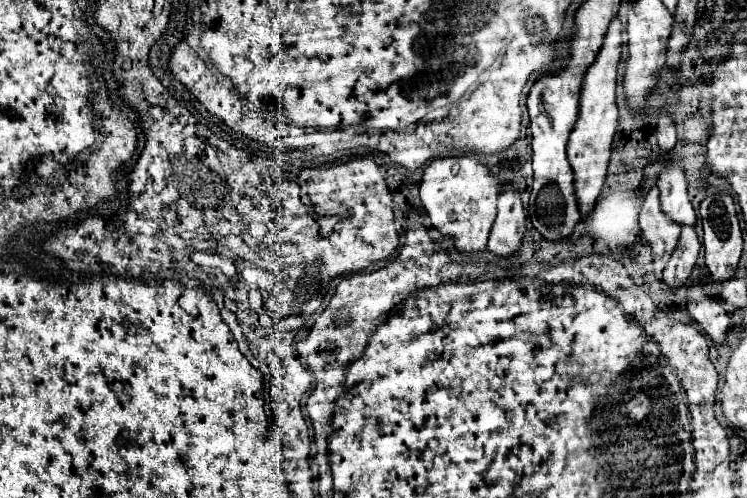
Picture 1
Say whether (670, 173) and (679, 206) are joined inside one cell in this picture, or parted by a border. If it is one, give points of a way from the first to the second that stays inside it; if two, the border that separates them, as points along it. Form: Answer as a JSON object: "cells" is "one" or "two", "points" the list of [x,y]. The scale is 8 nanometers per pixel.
{"cells":"one","points":[[677,196]]}

